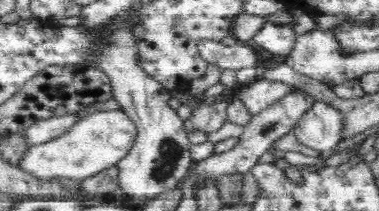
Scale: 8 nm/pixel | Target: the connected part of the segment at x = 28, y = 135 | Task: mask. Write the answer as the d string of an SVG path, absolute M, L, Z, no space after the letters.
M66 114L36 121L34 125L28 127L28 130L23 133L26 144L32 147L56 140L69 132L74 125L78 124L80 119L77 114Z

